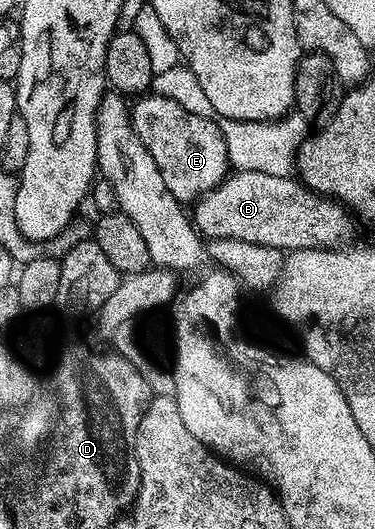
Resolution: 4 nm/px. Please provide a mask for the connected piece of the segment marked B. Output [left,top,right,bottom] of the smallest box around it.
[191,170,346,252]

